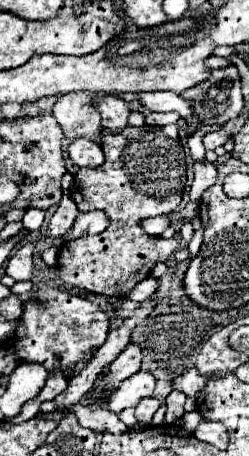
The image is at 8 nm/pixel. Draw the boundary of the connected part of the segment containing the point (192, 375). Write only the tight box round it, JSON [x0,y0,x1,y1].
[172,368,206,398]

